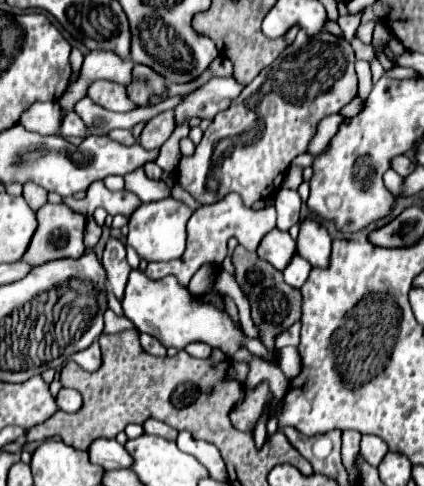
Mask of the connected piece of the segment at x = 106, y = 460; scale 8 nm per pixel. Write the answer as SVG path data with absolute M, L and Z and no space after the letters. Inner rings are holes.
M94 440L90 450L90 460L106 470L120 470L120 468L130 468L130 462L134 462L134 458L130 458L130 454L126 454L126 448L122 444L118 444L116 440Z

